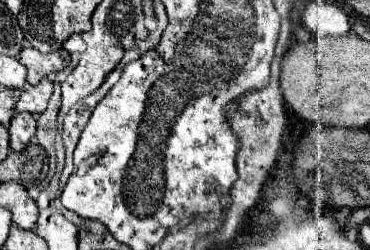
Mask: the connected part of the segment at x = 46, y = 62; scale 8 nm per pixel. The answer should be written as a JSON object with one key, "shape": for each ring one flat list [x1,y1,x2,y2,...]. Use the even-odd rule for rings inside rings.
{"shape":[[29,46,29,48,21,50,21,62,29,70,27,82,31,86,35,86,35,84,39,84,41,78,51,76,51,74,59,72,63,66,67,66,69,64,69,52,65,48,59,48,51,54,43,54,43,52,37,52,35,48]]}

